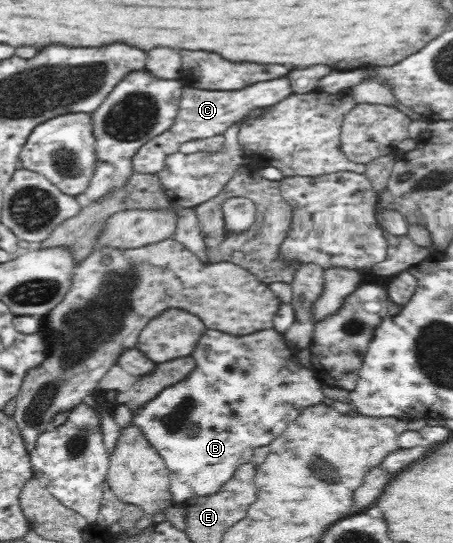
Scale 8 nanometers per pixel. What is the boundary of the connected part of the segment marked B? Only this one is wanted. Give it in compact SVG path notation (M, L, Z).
M206 328L203 334L201 346L190 354L195 359L195 368L185 380L165 387L134 414L132 421L165 461L175 503L215 494L233 478L239 466L252 462L253 451L273 443L305 407L322 404L325 397L325 386L314 369L300 363L300 350L290 348L283 333L267 329L240 337Z

